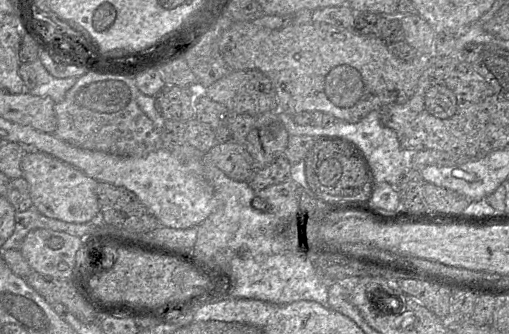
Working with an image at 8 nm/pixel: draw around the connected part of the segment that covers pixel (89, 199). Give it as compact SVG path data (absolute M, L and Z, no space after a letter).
M28 150L21 160L23 178L30 188L30 197L33 208L46 217L58 219L69 223L88 223L96 221L100 216L100 207L96 195L98 181L85 175L73 166L38 150Z

